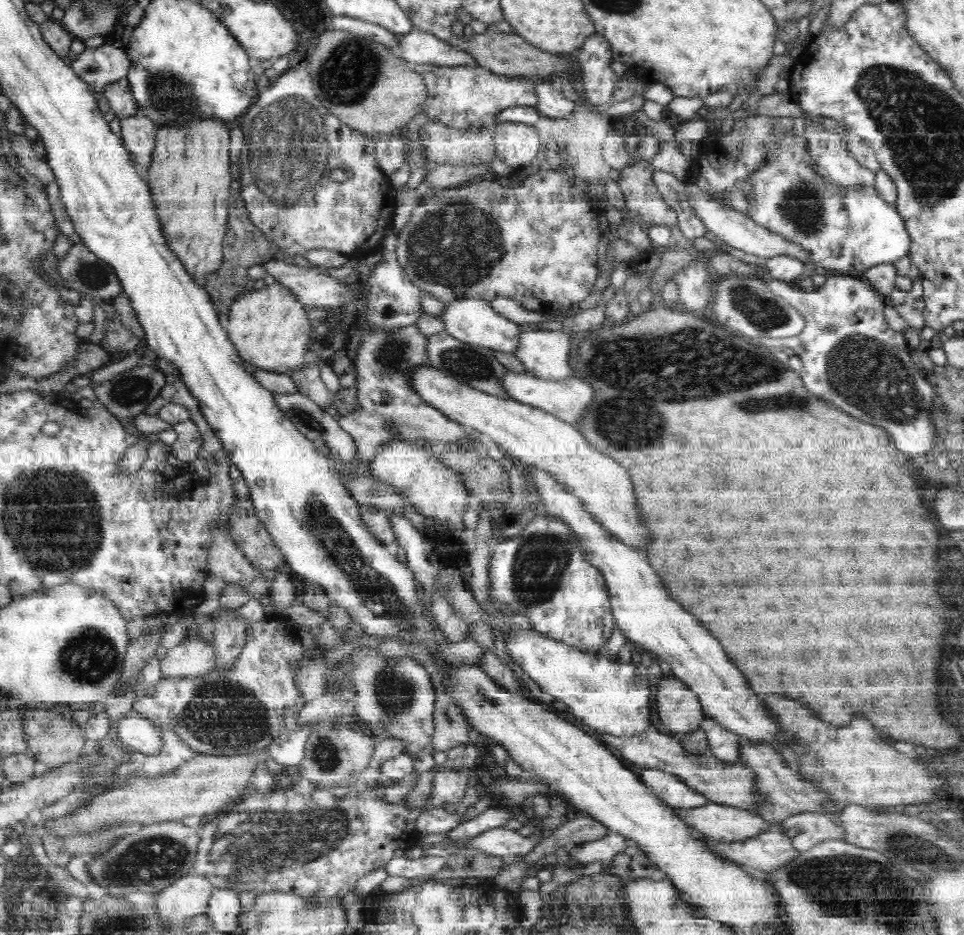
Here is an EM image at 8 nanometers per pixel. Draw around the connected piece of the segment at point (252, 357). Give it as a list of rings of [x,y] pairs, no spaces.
[[[275,282],[274,286],[264,287],[264,290],[258,290],[258,292],[248,290],[248,292],[240,293],[229,307],[227,331],[229,339],[233,342],[242,360],[254,368],[278,374],[296,372],[304,368],[304,356],[309,349],[312,323],[308,320],[305,306],[285,285]]]

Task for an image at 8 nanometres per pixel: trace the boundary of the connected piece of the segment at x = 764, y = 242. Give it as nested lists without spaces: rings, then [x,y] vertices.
[[[685,183],[686,196],[688,196],[688,204],[694,210],[694,214],[702,220],[708,232],[712,232],[723,243],[732,248],[738,248],[744,252],[754,254],[760,258],[772,258],[773,256],[788,255],[793,258],[798,258],[807,266],[809,272],[813,272],[815,266],[809,260],[809,252],[802,250],[796,242],[788,242],[787,238],[774,234],[767,230],[766,227],[756,224],[747,214],[736,212],[732,208],[725,208],[722,204],[715,203],[714,200],[708,198],[706,194],[694,187],[692,183]]]

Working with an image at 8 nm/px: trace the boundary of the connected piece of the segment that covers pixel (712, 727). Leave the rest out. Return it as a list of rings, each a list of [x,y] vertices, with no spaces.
[[[708,714],[703,715],[701,729],[706,733],[709,753],[718,760],[734,764],[739,759],[741,736],[714,720]]]

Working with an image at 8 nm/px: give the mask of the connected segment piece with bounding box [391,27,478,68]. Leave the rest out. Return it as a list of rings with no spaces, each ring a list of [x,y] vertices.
[[[412,27],[410,32],[399,35],[397,45],[392,48],[394,56],[401,57],[407,64],[421,66],[432,64],[445,67],[478,66],[468,52],[449,41],[442,40],[429,32]]]

